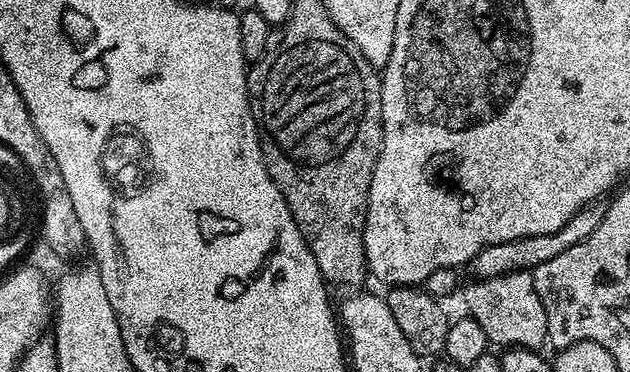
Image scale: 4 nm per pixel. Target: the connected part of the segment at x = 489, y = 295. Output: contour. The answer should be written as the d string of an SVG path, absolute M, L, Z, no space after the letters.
M530 272L506 273L500 277L479 279L474 283L476 285L467 289L466 312L474 321L481 323L481 331L485 331L492 346L539 351L542 345L548 344L545 307L541 303L541 295L537 295L537 287Z

